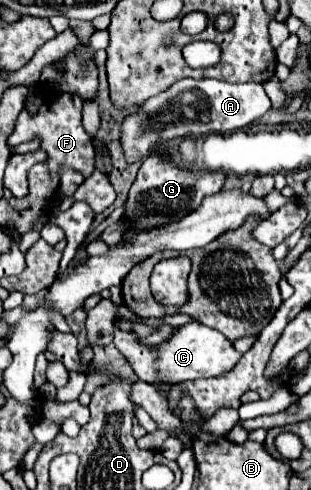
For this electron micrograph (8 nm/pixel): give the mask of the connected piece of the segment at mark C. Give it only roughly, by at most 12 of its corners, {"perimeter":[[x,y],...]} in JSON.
{"perimeter":[[114,321],[116,349],[138,379],[216,377],[242,357],[198,321],[158,345],[158,327]]}

